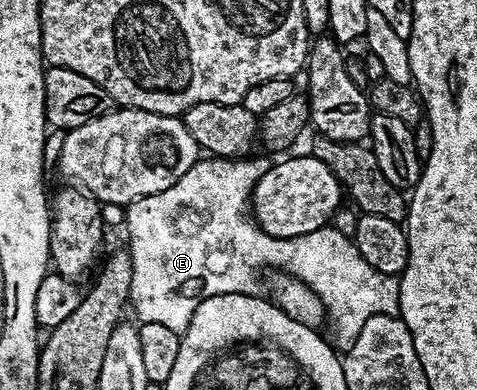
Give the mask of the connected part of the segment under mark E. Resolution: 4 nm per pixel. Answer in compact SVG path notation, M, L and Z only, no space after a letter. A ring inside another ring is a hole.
M261 155L254 159L252 156L239 159L201 157L190 168L190 172L170 184L170 188L128 203L126 246L132 251L134 264L131 309L136 309L140 322L163 324L165 328L181 335L190 324L190 316L194 316L199 299L219 294L256 294L256 273L263 266L276 266L272 268L279 268L299 282L305 282L316 293L318 300L322 300L327 325L332 325L331 341L337 351L346 352L354 344L358 332L362 332L362 324L366 324L370 316L399 315L399 277L378 272L378 268L370 268L370 264L362 260L362 252L358 252L355 241L342 236L342 232L332 229L331 225L293 238L275 238L266 233L249 217L253 189L272 165L271 159L266 158L267 155Z

